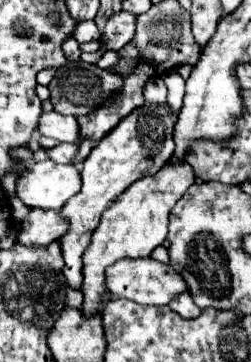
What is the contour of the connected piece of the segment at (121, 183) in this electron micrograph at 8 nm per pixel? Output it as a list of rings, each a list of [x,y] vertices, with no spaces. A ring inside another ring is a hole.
[[[150,104],[134,110],[134,114],[126,116],[112,132],[108,132],[90,152],[90,156],[80,166],[82,190],[62,206],[58,214],[68,220],[68,232],[60,238],[64,268],[62,274],[66,278],[68,288],[80,290],[82,286],[82,254],[86,246],[90,246],[90,234],[94,226],[98,226],[102,212],[108,204],[122,194],[130,182],[136,182],[148,174],[156,174],[172,154],[172,132],[174,132],[176,116],[168,106]]]

